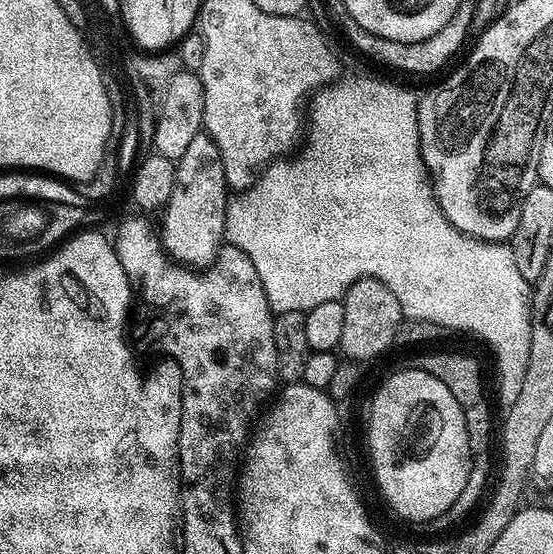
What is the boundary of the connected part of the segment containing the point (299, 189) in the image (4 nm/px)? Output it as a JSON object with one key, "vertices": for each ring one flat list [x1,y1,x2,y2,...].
{"vertices":[[347,76,338,78,332,84,327,84,313,93,307,104,307,131,304,133,303,147,300,151,292,158,274,160,251,187,230,199,225,210,225,240,232,247,243,250,247,258,251,258,251,266,255,266,255,274,259,274,259,282,263,282,267,302,275,314,287,310,310,312,315,306,319,306,319,302,341,300,346,290,357,280,371,279,383,282,387,290,391,290,391,294,399,298,402,317,423,319,424,322,435,322,457,332,470,332,473,336,482,336,489,343,489,348,497,359,497,372,501,375,501,396,505,399,504,403,513,404,515,398,519,398,531,350,530,281,525,280,523,274,519,274,519,266,515,266,515,254,508,243,476,240,474,236,463,234,455,226,451,226,451,222,447,222,435,198,433,182,421,157,417,121,418,97,412,96,403,85,392,84,389,80,376,80,373,76]]}

